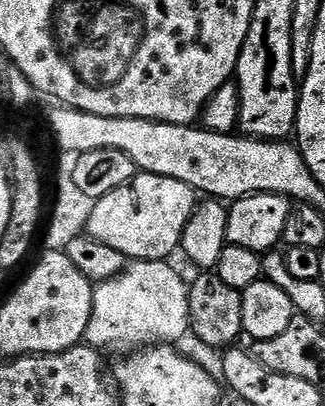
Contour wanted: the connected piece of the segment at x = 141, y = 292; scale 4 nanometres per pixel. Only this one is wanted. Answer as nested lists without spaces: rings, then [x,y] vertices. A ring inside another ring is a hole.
[[[132,261],[122,273],[113,280],[103,281],[94,287],[93,310],[86,326],[84,341],[98,349],[113,348],[118,353],[128,354],[134,350],[149,348],[153,345],[175,344],[190,331],[189,286],[168,261]]]

